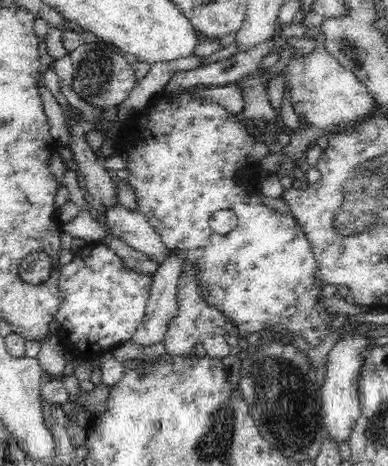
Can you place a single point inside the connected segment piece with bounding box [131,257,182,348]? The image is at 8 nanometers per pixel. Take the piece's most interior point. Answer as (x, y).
(160, 304)

